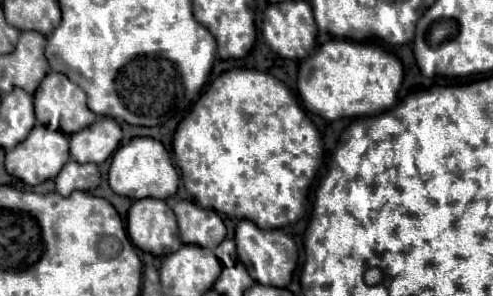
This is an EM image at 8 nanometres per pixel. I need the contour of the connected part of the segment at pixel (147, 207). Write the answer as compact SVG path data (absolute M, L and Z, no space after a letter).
M153 197L139 199L131 205L127 233L135 247L153 255L169 253L179 235L171 207L163 199Z

